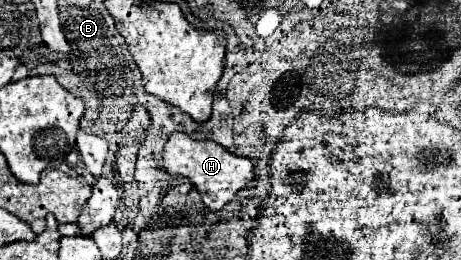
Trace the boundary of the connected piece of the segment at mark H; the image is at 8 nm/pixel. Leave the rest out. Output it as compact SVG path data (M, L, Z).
M182 132L170 134L170 138L162 150L162 162L164 162L164 170L168 174L180 174L180 176L190 178L190 182L200 192L202 202L210 210L220 210L224 204L228 204L234 198L234 194L240 188L248 186L248 182L254 176L254 164L250 162L250 158L236 156L230 150L226 150L224 146L218 146L216 142L195 140Z

